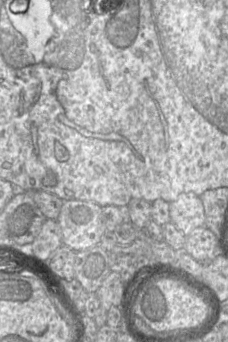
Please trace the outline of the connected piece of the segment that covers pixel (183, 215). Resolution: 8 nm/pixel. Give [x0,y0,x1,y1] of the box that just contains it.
[169,194,205,236]

